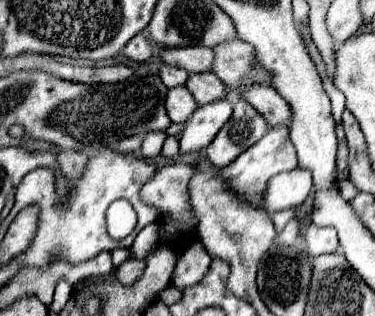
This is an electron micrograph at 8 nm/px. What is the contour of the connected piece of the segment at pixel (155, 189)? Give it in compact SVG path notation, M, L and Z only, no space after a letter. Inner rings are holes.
M166 164L156 170L156 176L148 180L140 192L142 200L156 208L160 216L168 216L176 222L184 236L198 230L198 216L190 202L188 184L196 174L196 166L190 164Z

